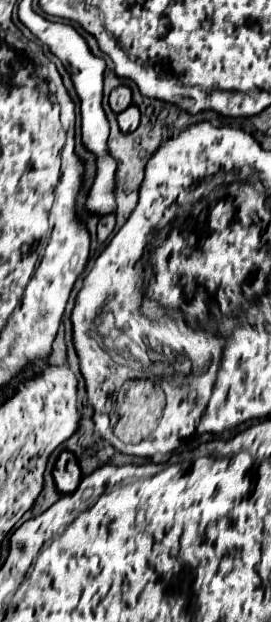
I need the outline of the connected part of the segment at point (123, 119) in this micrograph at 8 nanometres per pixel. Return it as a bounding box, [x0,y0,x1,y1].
[117,105,141,133]

